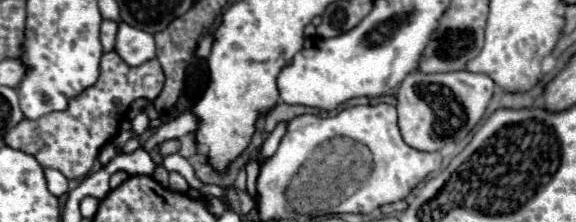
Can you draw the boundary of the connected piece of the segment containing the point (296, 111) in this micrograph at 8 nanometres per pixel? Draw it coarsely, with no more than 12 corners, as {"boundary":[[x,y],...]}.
{"boundary":[[278,103],[266,113],[264,131],[304,113],[322,115],[314,107]]}

